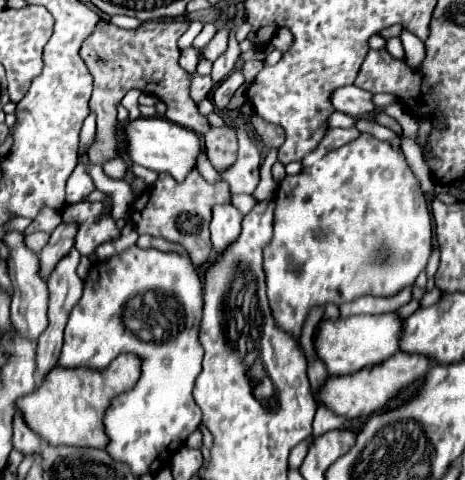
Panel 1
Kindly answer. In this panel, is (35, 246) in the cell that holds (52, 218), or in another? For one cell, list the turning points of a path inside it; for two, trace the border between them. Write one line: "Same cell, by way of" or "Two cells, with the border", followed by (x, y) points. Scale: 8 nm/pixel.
Two cells, with the border (25, 237), (29, 236), (30, 234), (35, 234), (36, 232), (46, 232), (46, 234), (50, 235)

